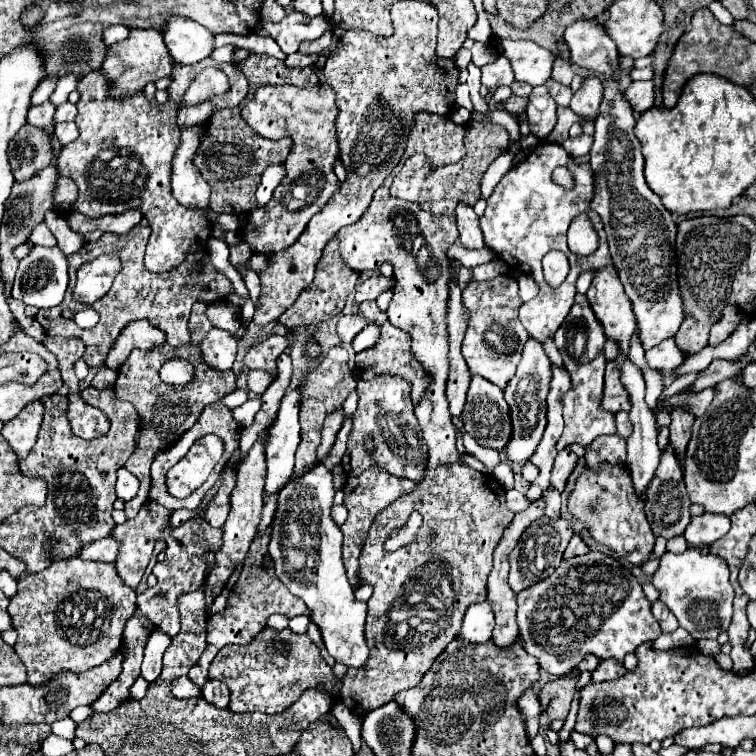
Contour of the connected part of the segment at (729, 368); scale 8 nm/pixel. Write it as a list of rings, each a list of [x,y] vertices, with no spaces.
[[[713,360],[705,370],[701,370],[697,374],[697,380],[691,386],[687,386],[687,390],[691,390],[691,392],[705,390],[707,386],[715,386],[721,380],[731,378],[737,370],[739,370],[739,366],[735,362],[729,364],[729,360]]]

